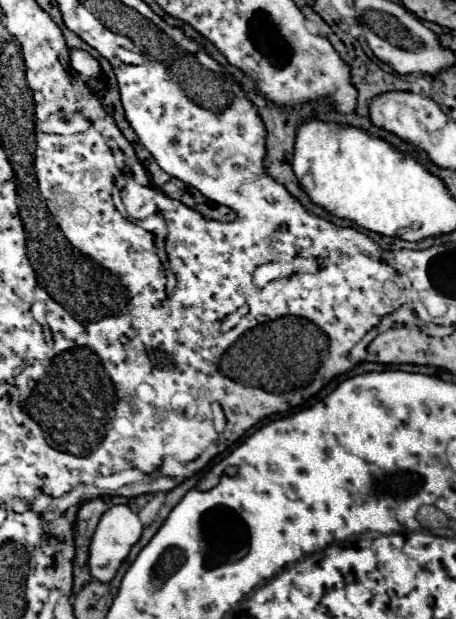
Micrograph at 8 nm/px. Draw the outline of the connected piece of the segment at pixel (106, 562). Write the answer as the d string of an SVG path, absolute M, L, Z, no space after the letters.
M113 505L109 511L105 511L91 539L91 553L89 553L91 575L101 583L109 583L115 577L117 569L121 567L123 559L129 555L131 547L139 541L141 531L143 531L143 525L139 517L127 505Z

